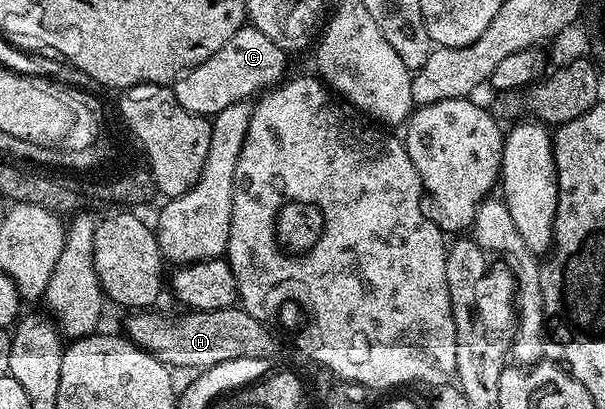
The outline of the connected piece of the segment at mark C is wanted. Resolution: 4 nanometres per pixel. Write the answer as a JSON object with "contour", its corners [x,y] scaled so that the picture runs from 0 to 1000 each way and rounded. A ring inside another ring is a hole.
{"contour":[[[403,61],[382,90],[382,100],[375,100],[375,110],[369,110],[369,120],[349,130],[342,149],[298,183],[284,205],[286,225],[302,267],[324,281],[354,286],[374,267],[375,257],[410,244],[463,205],[473,191],[471,144],[474,127],[455,110],[455,100],[441,90],[441,81],[435,81],[426,66]]]}

